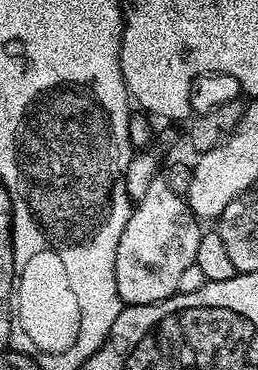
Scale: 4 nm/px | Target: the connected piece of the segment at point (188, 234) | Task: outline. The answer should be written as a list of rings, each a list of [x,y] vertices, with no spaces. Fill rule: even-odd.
[[[161,177],[147,185],[147,193],[136,200],[135,206],[125,220],[115,253],[117,293],[125,305],[161,303],[178,294],[180,275],[187,270],[187,265],[197,261],[203,231],[197,228],[198,220],[189,210],[188,202],[169,191]]]

